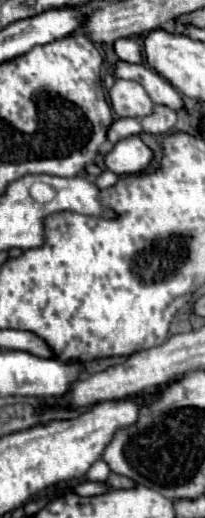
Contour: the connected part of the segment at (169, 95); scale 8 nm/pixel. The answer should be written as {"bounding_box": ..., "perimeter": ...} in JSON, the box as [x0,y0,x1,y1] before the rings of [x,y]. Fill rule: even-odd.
{"bounding_box":[114,60,182,110],"perimeter":[[[118,60],[114,66],[114,76],[126,78],[126,80],[138,80],[138,84],[146,88],[154,104],[164,104],[172,110],[182,108],[182,96],[178,94],[178,90],[174,90],[174,86],[168,80],[164,80],[158,72],[146,68],[146,64],[130,64],[130,62]]]}

